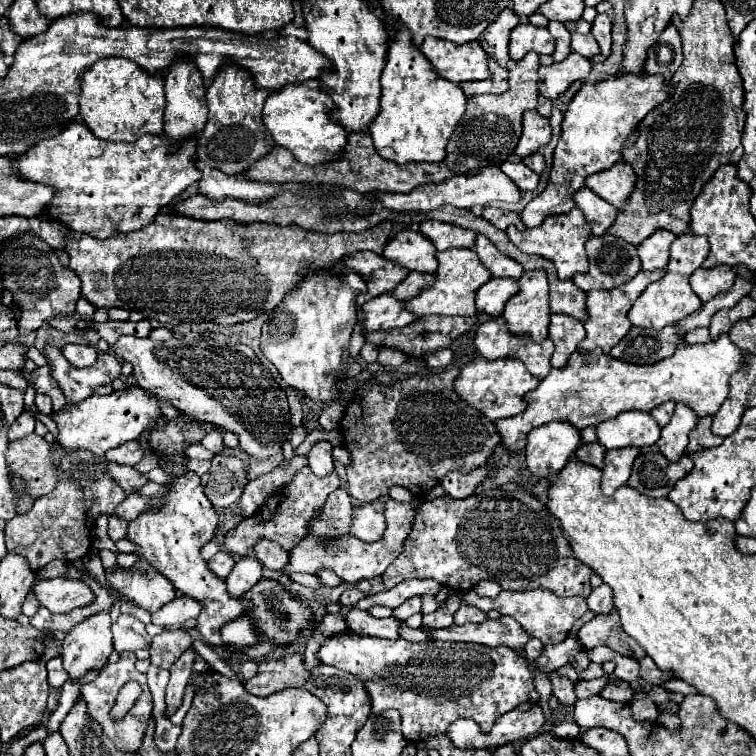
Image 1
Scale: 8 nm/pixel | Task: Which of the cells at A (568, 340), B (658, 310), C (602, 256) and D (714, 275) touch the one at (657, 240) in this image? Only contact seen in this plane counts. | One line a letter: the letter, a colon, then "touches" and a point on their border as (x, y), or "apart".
A: apart
B: touches (669, 252)
C: touches (638, 258)
D: apart

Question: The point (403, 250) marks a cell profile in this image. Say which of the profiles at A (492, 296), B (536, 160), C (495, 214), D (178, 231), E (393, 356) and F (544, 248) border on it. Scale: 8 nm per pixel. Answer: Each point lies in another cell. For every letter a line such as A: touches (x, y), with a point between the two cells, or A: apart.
A: apart
B: apart
C: apart
D: touches (396, 234)
E: apart
F: apart

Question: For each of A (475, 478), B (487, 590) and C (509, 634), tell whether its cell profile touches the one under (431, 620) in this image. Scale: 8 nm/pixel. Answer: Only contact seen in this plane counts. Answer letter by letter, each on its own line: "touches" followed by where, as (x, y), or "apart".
A: apart
B: apart
C: touches (437, 628)

